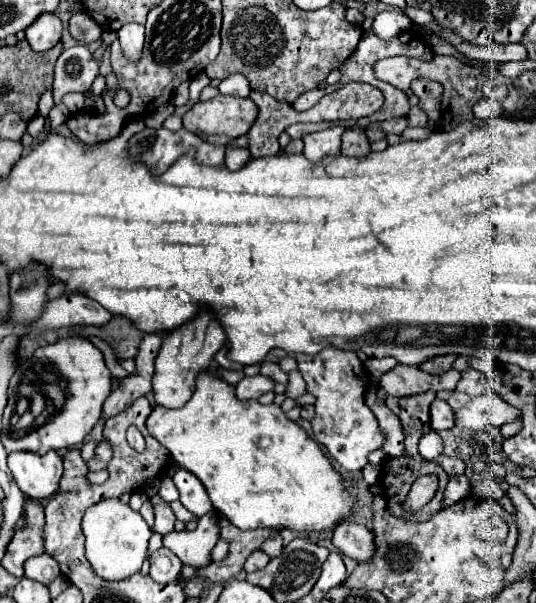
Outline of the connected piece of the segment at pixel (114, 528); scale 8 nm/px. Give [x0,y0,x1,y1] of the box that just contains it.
[83,499,151,581]

